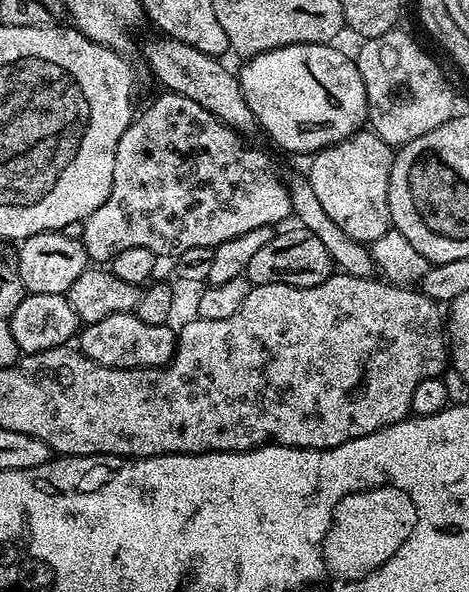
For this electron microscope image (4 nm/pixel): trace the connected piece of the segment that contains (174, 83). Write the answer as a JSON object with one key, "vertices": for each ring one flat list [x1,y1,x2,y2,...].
{"vertices":[[155,36,143,46,143,54,147,57,147,66,157,81,163,82,164,91,189,96,196,104,201,104,205,112,213,112,219,122,224,122,238,134,250,136,256,133,257,123,249,104,245,104,245,96,241,92,241,84,236,71,226,70,220,59,209,56,205,52,197,52,197,48,189,48,176,38]]}

